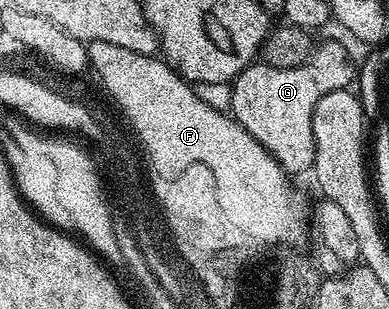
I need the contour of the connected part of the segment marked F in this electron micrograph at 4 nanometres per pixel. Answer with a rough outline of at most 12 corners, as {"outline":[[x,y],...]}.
{"outline":[[87,45],[163,173],[207,160],[227,219],[299,246],[309,204],[166,60]]}

